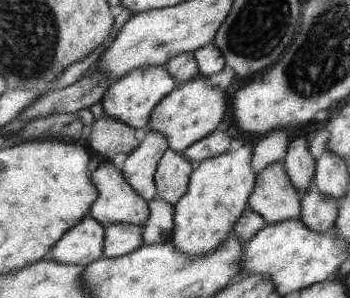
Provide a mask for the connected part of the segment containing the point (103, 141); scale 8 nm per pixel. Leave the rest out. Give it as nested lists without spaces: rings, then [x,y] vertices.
[[[103,114],[86,135],[90,138],[89,149],[103,159],[111,161],[117,153],[129,154],[138,148],[140,142],[135,133],[133,127]]]

